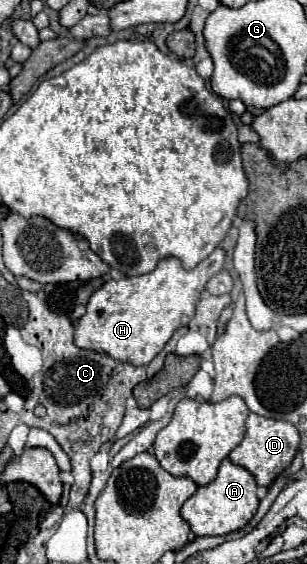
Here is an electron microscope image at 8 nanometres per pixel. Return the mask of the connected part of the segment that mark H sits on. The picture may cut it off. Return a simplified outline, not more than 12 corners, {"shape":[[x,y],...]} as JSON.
{"shape":[[217,247],[105,281],[75,321],[79,349],[149,365],[223,269]]}

